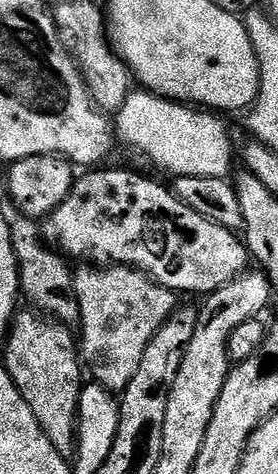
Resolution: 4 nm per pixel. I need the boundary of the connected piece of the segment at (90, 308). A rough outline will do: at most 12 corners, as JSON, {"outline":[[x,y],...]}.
{"outline":[[129,265],[81,291],[89,343],[135,369],[174,292]]}

